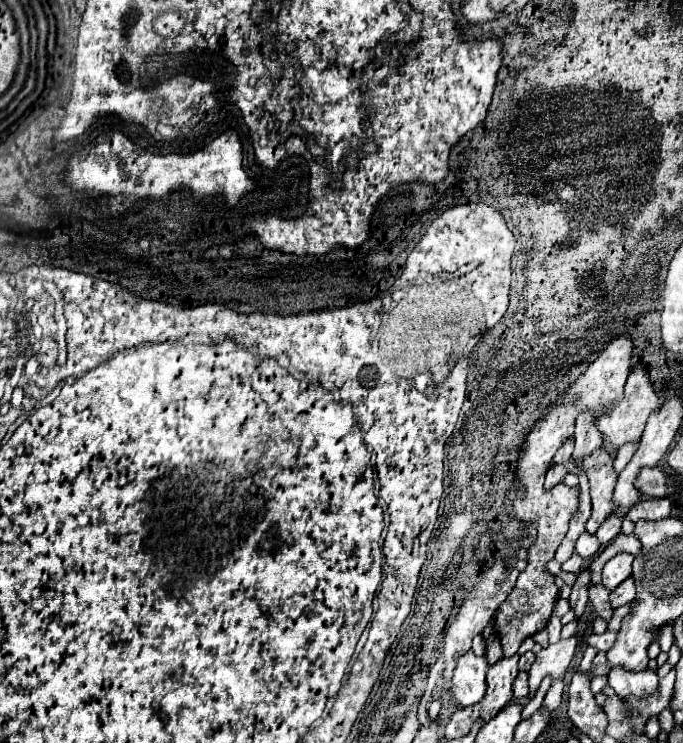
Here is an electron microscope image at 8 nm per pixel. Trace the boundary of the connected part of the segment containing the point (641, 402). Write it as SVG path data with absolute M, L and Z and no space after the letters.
M636 363L628 375L628 381L626 381L626 387L624 387L624 397L612 405L612 409L608 409L606 413L602 413L598 419L596 419L596 425L598 429L612 441L614 447L622 447L630 441L638 441L642 437L642 431L644 431L644 425L646 425L646 419L650 413L658 411L660 407L660 401L658 401L658 395L648 379L648 373L644 369L642 363Z

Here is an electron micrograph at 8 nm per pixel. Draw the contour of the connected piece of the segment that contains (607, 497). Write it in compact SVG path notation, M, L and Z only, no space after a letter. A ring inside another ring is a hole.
M596 449L592 455L584 459L568 459L566 463L552 465L546 473L546 483L544 489L552 489L558 483L564 481L568 473L586 473L590 481L590 497L592 497L592 515L586 523L586 533L594 535L596 529L618 509L618 505L612 499L618 473L612 467L614 457L606 449Z

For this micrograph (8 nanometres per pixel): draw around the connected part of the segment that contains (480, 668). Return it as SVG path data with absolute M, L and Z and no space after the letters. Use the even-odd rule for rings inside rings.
M466 651L464 655L458 657L450 689L454 699L462 707L470 707L482 699L486 691L486 681L484 681L486 669L488 665L484 665L484 657L476 657L472 651Z

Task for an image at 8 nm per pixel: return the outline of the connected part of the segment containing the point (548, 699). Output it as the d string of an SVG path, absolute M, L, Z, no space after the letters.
M554 681L552 687L548 689L548 693L546 693L544 701L542 701L542 707L548 713L552 713L552 711L556 711L560 707L560 703L562 703L562 691L564 691L564 683L562 681Z

